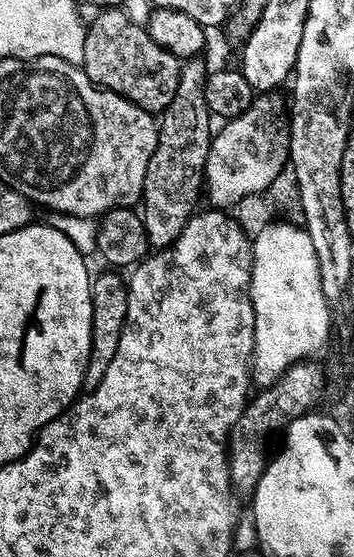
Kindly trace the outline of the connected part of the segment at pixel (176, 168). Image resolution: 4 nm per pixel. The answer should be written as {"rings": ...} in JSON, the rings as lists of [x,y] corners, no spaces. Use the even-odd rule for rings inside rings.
{"rings":[[[192,58],[187,59],[182,65],[181,65],[181,74],[180,74],[180,80],[177,81],[177,88],[175,91],[175,95],[172,96],[172,101],[170,104],[168,104],[163,111],[161,111],[158,123],[159,123],[159,136],[158,136],[158,142],[157,142],[157,148],[153,150],[152,158],[148,162],[148,169],[145,172],[144,176],[144,188],[142,189],[142,196],[140,199],[140,213],[142,216],[142,223],[145,226],[145,234],[148,236],[149,244],[151,249],[159,250],[159,249],[166,249],[169,247],[172,243],[175,242],[179,238],[179,236],[183,232],[183,228],[186,227],[187,220],[191,217],[193,217],[193,214],[195,213],[195,210],[197,209],[196,206],[196,200],[199,196],[201,197],[202,194],[202,187],[204,184],[204,175],[205,175],[205,166],[208,158],[208,152],[211,148],[211,140],[214,135],[214,128],[213,125],[210,126],[210,122],[212,123],[212,115],[210,113],[210,110],[207,108],[206,101],[204,100],[204,84],[206,83],[207,76],[208,76],[208,66],[205,66],[205,64],[202,62],[203,59]]]}

